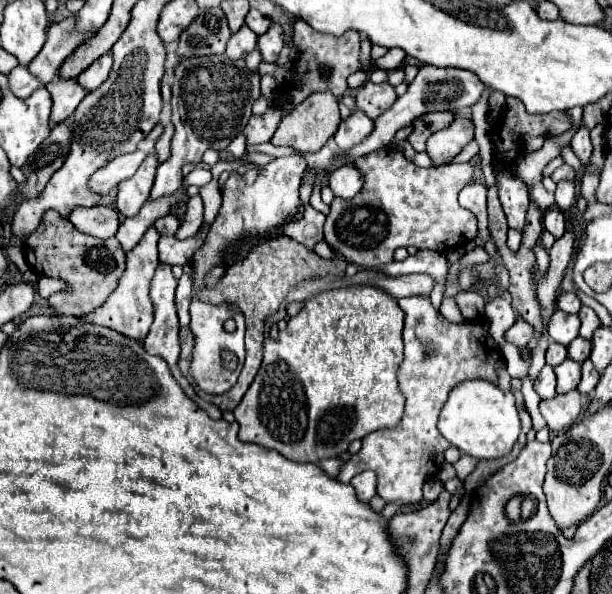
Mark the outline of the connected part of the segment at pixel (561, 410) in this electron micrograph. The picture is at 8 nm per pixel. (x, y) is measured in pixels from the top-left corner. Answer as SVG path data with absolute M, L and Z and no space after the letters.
M579 391L555 395L549 401L541 401L539 409L551 431L565 431L577 421L581 413L581 395Z

